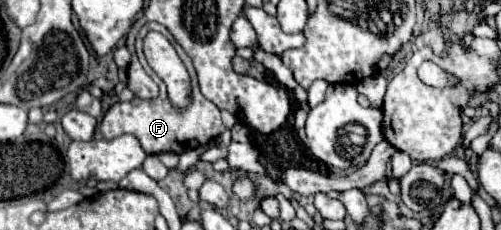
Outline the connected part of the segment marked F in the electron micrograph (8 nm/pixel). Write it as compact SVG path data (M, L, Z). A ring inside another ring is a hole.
M146 22L146 24L142 26L142 30L140 30L140 34L138 34L138 38L136 38L136 54L138 54L138 58L140 58L144 70L146 70L146 72L152 76L152 80L160 86L160 94L158 94L158 98L154 98L154 100L130 100L130 102L116 102L116 104L112 104L112 106L108 108L108 112L104 114L102 124L100 124L100 132L102 132L102 136L104 136L106 140L118 138L118 136L122 136L122 134L132 134L132 136L136 136L136 138L140 140L142 150L146 150L148 154L160 154L160 152L182 154L182 152L186 152L186 150L194 150L194 148L198 148L198 146L204 146L204 144L208 144L212 138L218 138L220 134L224 134L226 128L224 128L224 124L222 124L222 120L220 120L220 110L200 92L198 80L196 80L196 72L194 72L194 66L192 66L190 56L182 50L182 46L174 40L174 36L172 36L162 24L158 24L158 22ZM150 30L156 30L156 32L164 34L164 36L170 40L170 44L176 48L178 56L182 58L182 62L186 64L186 68L188 68L188 72L190 72L190 78L192 78L192 98L194 98L194 102L192 102L192 106L186 108L184 112L178 112L178 110L170 104L170 100L168 100L168 96L166 96L166 86L164 86L164 82L162 82L162 80L156 76L156 72L148 66L148 62L146 62L146 58L144 58L144 54L142 54L142 34L146 34L146 32L150 32Z

